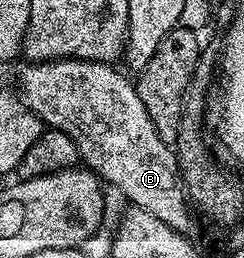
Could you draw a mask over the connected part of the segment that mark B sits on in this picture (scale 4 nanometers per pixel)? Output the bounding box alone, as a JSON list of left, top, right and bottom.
[18,59,194,235]

